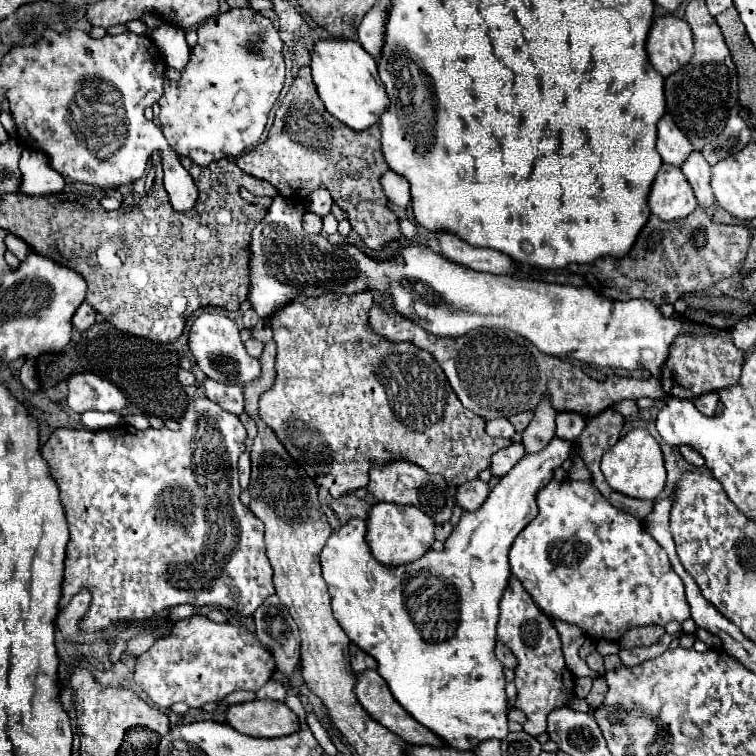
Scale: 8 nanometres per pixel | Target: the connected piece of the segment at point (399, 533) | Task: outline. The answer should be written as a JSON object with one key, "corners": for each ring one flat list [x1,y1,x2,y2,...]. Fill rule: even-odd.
{"corners":[[380,502,370,510,366,540,370,544,370,550,382,564,406,564,418,560,418,556,424,556,432,548,436,540,434,530,436,522,430,520,430,516,426,516,420,508]]}

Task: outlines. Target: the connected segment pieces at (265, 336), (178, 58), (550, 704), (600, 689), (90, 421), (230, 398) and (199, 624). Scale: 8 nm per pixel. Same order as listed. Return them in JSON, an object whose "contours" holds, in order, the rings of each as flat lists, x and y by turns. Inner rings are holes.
{"contours":[[[261,319,252,329,252,336,263,344,272,340,273,333,267,320]],[[160,24,150,38,154,40,154,44,158,46,158,50,162,52,166,64,178,72,182,72,182,68,188,64,188,56,190,56,190,48,186,44,184,38,184,30,172,24]],[[514,576,508,580,508,588,502,594,500,600,500,620,496,626,496,640,502,642,506,648,512,650,512,654,518,658,516,666,516,688,518,688,518,702,516,708,526,712,528,720,524,724,524,732,536,736,546,732,546,716,554,710,566,704,568,694,574,688,574,676,564,664,562,654,562,642,552,626,548,616,542,616,538,612,534,600,530,600,530,594,514,580]],[[596,678,594,684,592,684,590,694,586,696,586,704,588,704,590,712,594,712,596,708,602,706,602,702,604,702,604,698,606,698,606,692,608,692,608,684,606,684,606,680,604,680,604,678]],[[84,412,82,424,90,430,106,430,118,426,122,416,118,412]],[[204,380,206,396,214,402,218,402,220,408,224,408,230,414,240,416,244,412,244,398,240,386,226,386,214,380]],[[200,614,174,622,170,634,158,638,148,652,138,656,134,668,136,684,160,708,170,708,174,702,200,708,206,702,220,702,236,690,256,692,272,674,272,654,262,648,256,634,242,626,216,624]]]}

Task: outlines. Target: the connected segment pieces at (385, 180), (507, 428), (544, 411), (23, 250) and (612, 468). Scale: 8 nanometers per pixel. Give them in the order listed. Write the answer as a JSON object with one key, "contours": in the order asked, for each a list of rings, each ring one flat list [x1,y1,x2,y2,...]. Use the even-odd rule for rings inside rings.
{"contours":[[[388,170,388,172,382,176,380,184,382,184,382,190,384,190,386,198,388,198,392,204,402,206,402,208,406,208,406,206,410,204,410,184,408,184,406,178,402,178,402,176,398,176,396,172]],[[506,418,488,420,488,422,486,422,486,432,488,432,490,436,498,436,498,438,514,438,514,434,516,434,514,426,512,426]],[[542,400,540,406,534,412,532,422,522,432,522,446,526,452,540,452,548,446,548,442,556,436,556,424,554,424,556,412,552,410,548,400]],[[8,234,6,236,6,246,8,246,8,250,22,262,32,250,30,250,30,246,22,240,22,238,18,238,18,236,14,236,14,234]],[[630,430,624,438,620,438,610,450,604,452,600,470,608,482,608,486,624,496,630,498,642,498,642,500,656,500,666,482,666,470,664,470,664,458,660,452,658,442,650,436,648,430]]]}

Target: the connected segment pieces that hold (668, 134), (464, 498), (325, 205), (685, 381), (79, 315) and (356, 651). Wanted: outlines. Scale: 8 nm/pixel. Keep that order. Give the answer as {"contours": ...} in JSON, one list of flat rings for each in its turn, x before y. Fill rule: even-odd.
{"contours":[[[664,114,658,122,658,152,666,164,672,164,676,168,682,168,686,162,686,156,694,146,686,140,686,136,678,130,678,126,672,122,670,114]],[[476,478,476,480,470,480,470,482,466,482,458,488,456,504,462,506,464,510,472,512,472,510,478,510,484,504,488,494,490,494,490,484]],[[318,188,310,198,306,198,304,202,306,210,318,214,318,216,326,216,330,212,330,206,332,206,332,198,330,198,330,192,326,192,324,188]],[[718,330,716,334,702,336,678,336,670,346,670,354,666,364,662,366,660,382,666,396,694,400,706,392,716,392,722,388,730,388,738,384,740,370,744,364,744,352,734,346,730,338,730,330]],[[82,302,76,314,72,316,72,326,78,330,88,330,94,324,94,320,96,320,96,312,86,302]],[[350,644,350,666,356,674,364,672,364,670,376,670,376,660,372,656,368,656,366,652,362,652,356,644]]]}

